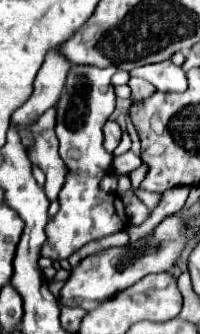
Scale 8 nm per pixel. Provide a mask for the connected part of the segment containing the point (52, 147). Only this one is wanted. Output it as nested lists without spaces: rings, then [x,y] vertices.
[[[55,106],[49,108],[47,112],[43,112],[43,116],[39,118],[39,122],[33,126],[33,134],[35,134],[35,144],[31,146],[29,158],[33,164],[37,164],[39,168],[43,168],[43,172],[47,174],[47,182],[45,182],[45,194],[49,198],[49,202],[57,200],[59,190],[63,186],[65,180],[65,164],[59,158],[59,140],[55,136]]]

